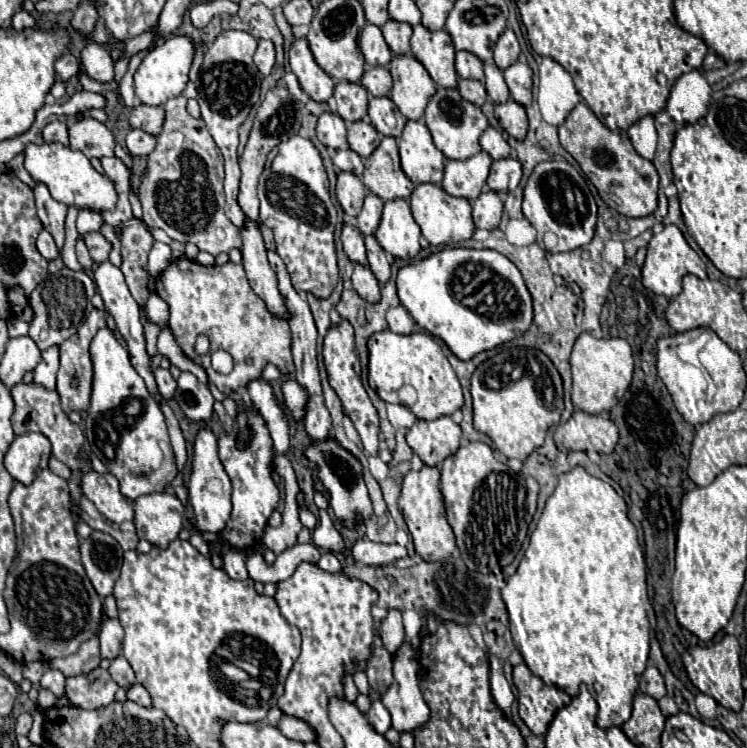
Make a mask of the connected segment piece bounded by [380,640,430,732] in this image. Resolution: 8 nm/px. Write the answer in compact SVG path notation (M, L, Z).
M406 640L400 644L392 660L394 682L380 700L392 716L392 728L398 732L412 732L430 716L430 710L418 688L418 654Z

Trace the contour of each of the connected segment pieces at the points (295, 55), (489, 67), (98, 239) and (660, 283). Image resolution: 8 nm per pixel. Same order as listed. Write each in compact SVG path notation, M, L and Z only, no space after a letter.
M298 38L294 40L294 44L290 46L288 52L288 60L290 60L290 68L296 74L300 86L318 102L326 102L332 96L334 90L334 80L332 76L328 76L314 60L312 50L308 48L308 40L306 38Z
M484 64L484 74L486 74L486 92L494 102L506 102L510 98L510 90L504 82L502 70L496 68L496 64Z
M90 232L90 234L86 234L86 236L84 236L84 242L86 242L86 246L88 246L90 256L92 256L94 262L100 264L100 262L108 260L108 254L110 254L112 244L110 244L100 232Z
M664 226L662 232L654 234L648 242L648 254L646 262L642 266L642 284L652 290L654 294L662 294L666 298L674 298L682 292L682 276L694 274L698 278L706 278L706 266L700 260L700 256L688 246L682 232L676 226Z

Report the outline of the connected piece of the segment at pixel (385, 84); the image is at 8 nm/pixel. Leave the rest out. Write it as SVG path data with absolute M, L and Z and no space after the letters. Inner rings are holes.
M384 66L368 68L362 76L362 86L372 96L388 96L388 92L392 90L392 76L390 76L388 68L384 68Z

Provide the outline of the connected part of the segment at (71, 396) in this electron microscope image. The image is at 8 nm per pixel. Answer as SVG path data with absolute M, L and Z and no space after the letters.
M92 310L88 314L88 318L84 320L84 324L80 326L80 330L76 332L76 336L68 338L66 342L60 344L60 370L58 370L58 384L56 384L56 392L60 394L62 400L62 408L66 414L70 412L84 412L90 406L90 392L92 392L92 362L90 362L90 342L96 336L96 332L100 328L106 326L106 314Z

